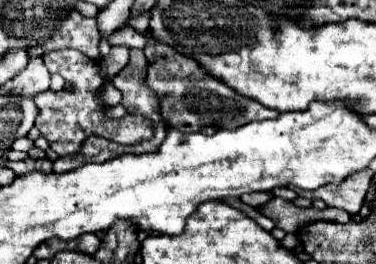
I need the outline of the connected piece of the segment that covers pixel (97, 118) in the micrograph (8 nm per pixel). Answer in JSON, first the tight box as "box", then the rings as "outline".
{"box":[33,49,153,157],"outline":[[[61,49],[61,51],[45,53],[43,63],[49,69],[49,73],[59,73],[65,79],[65,83],[73,85],[71,91],[67,91],[67,89],[51,91],[49,89],[45,93],[39,93],[33,99],[37,109],[39,109],[35,127],[49,141],[49,147],[59,157],[79,153],[83,141],[91,135],[105,137],[105,139],[121,143],[121,145],[135,145],[135,143],[141,143],[141,141],[153,137],[153,125],[145,117],[125,115],[123,119],[113,119],[107,115],[105,105],[99,99],[101,87],[107,83],[107,79],[105,79],[97,61],[85,57],[81,51],[75,51],[75,49]]]}

